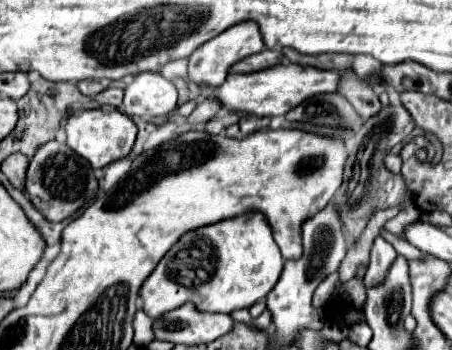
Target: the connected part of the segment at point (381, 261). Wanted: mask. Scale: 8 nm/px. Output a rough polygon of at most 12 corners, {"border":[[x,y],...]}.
{"border":[[383,237],[371,247],[365,289],[379,285],[397,259],[397,251]]}

